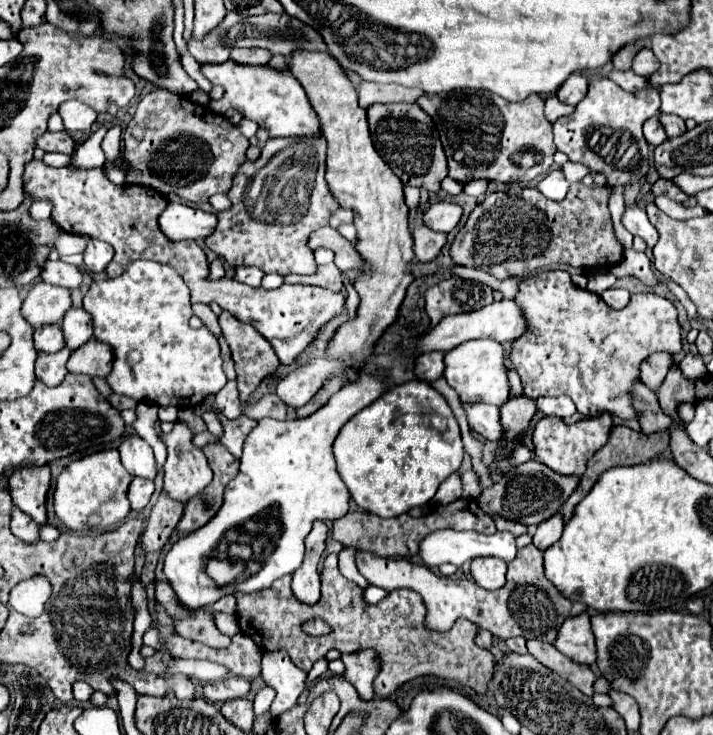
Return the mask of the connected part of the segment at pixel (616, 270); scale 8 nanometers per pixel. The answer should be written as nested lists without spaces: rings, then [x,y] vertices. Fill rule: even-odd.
[[[634,249],[624,250],[622,260],[609,267],[617,278],[635,276],[645,285],[656,285],[656,277],[652,273],[651,262],[644,252]]]

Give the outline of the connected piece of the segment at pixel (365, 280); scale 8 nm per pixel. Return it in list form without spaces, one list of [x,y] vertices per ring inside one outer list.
[[[298,51],[292,53],[288,67],[306,89],[310,105],[320,119],[322,133],[328,141],[326,181],[340,207],[354,211],[354,227],[358,231],[354,247],[366,261],[364,275],[354,283],[360,295],[358,315],[354,321],[344,323],[338,329],[326,351],[330,359],[354,365],[352,359],[362,363],[372,353],[376,339],[396,319],[404,293],[414,281],[410,273],[414,251],[412,235],[408,231],[408,207],[402,193],[404,185],[374,149],[366,111],[358,107],[358,93],[340,69],[338,61],[330,53]]]

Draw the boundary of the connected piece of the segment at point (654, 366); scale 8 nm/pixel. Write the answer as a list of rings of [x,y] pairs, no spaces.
[[[652,353],[652,357],[648,357],[648,361],[642,361],[642,365],[640,365],[640,379],[652,391],[656,391],[658,385],[664,381],[670,365],[672,365],[672,355],[668,355],[668,353]]]

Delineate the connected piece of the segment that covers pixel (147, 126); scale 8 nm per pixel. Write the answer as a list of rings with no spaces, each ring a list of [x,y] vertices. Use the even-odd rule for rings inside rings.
[[[166,89],[148,93],[124,131],[124,159],[136,169],[136,173],[128,173],[128,183],[152,187],[162,195],[174,193],[192,203],[204,203],[214,193],[226,193],[238,167],[246,161],[248,139],[222,117]]]

